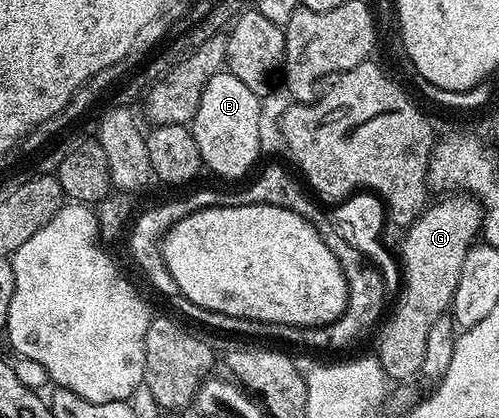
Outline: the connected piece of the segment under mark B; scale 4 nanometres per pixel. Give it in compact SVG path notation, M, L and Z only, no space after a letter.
M229 72L214 74L209 81L203 85L201 92L201 104L197 104L195 118L189 124L193 137L197 140L197 148L203 157L203 165L209 171L220 174L223 178L239 178L251 170L251 165L261 157L260 133L261 123L259 120L260 95L254 94L237 76Z

